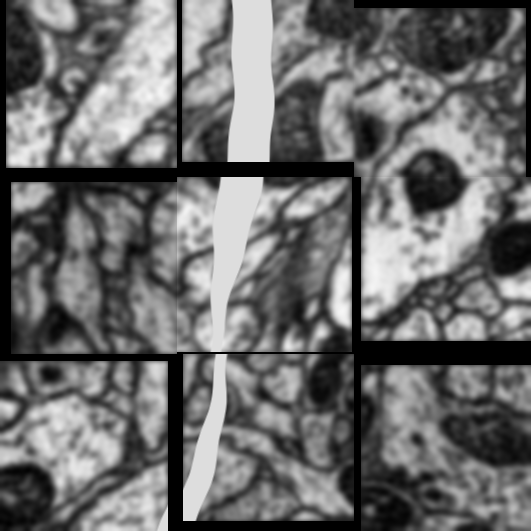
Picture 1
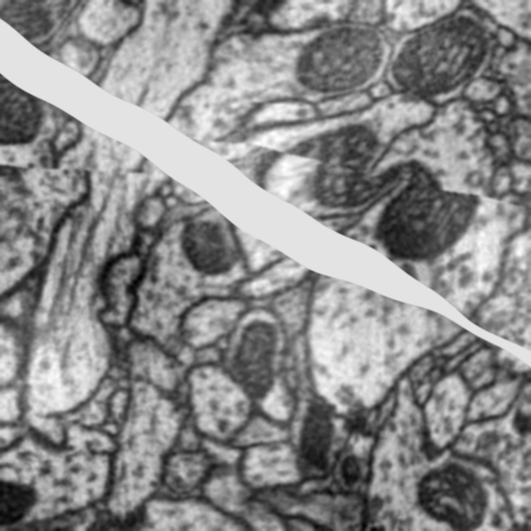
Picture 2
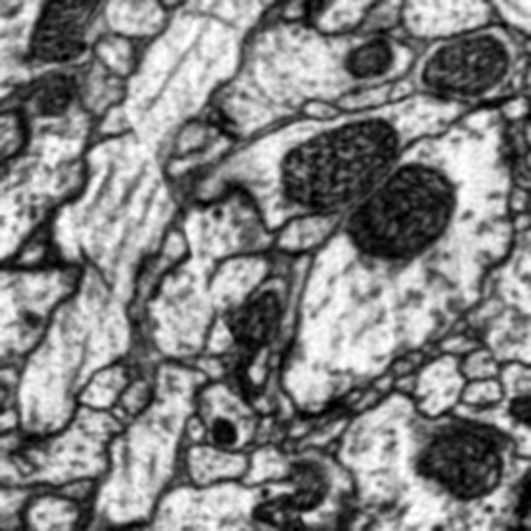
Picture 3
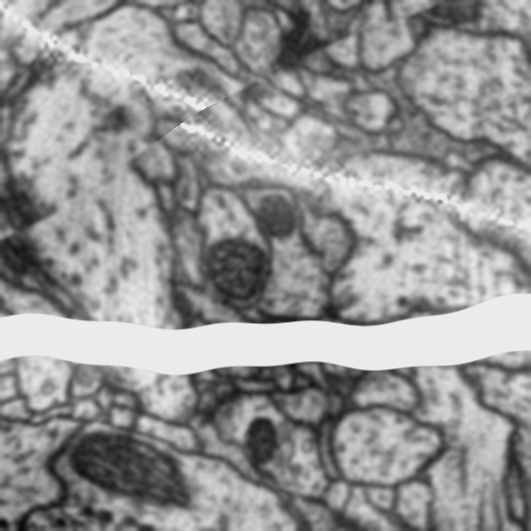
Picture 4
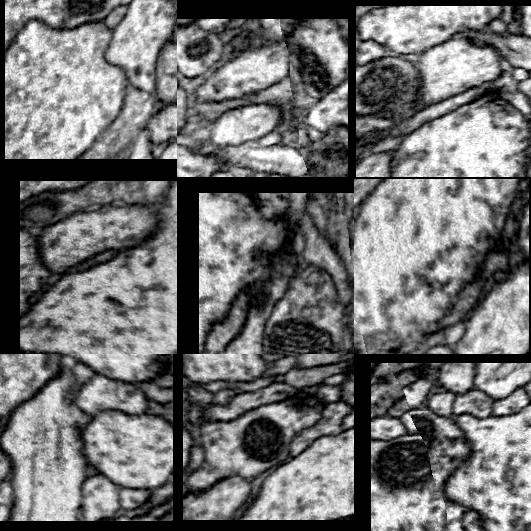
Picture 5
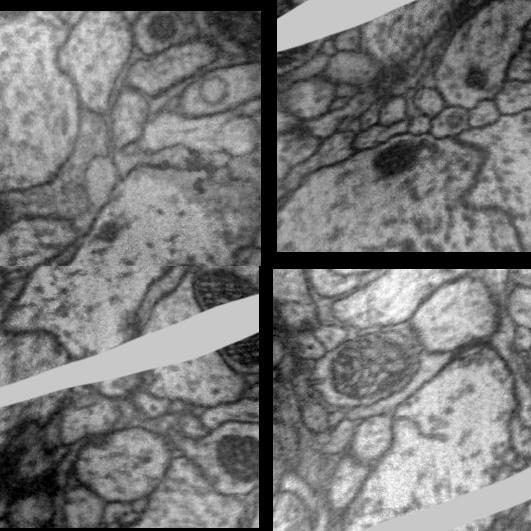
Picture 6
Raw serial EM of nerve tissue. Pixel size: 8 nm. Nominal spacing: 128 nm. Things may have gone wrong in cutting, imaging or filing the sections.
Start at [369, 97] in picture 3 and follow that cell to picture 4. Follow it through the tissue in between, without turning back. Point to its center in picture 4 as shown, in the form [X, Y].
[221, 17]

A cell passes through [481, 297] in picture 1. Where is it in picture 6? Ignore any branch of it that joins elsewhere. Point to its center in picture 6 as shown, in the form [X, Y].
[519, 96]

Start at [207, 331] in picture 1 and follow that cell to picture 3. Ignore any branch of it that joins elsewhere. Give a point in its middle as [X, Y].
[229, 422]

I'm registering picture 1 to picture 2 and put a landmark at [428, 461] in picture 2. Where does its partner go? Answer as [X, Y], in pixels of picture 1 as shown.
[469, 401]

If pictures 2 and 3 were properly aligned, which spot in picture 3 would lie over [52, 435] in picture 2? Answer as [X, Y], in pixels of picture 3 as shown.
[49, 412]

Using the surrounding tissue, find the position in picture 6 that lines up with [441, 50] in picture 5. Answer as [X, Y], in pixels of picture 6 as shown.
[412, 318]

